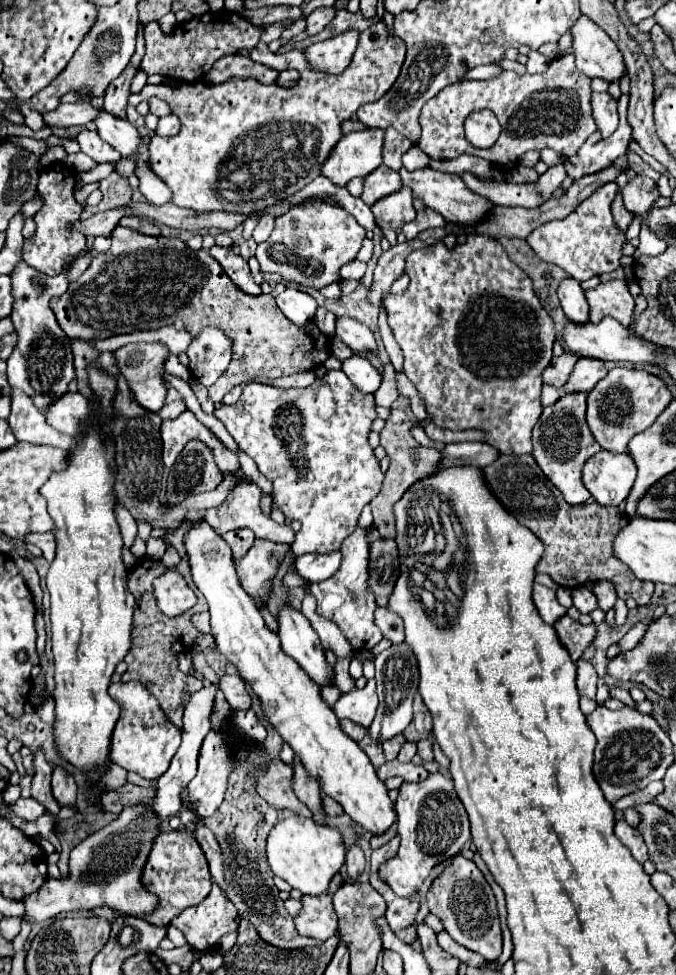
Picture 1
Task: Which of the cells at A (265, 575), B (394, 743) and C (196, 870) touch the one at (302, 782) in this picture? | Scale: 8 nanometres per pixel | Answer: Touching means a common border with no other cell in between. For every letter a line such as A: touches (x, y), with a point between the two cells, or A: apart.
A: apart
B: apart
C: apart

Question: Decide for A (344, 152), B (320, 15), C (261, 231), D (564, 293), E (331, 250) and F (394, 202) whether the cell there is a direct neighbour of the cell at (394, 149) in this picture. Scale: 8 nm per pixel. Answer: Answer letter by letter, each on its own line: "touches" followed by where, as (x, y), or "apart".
A: touches (381, 148)
B: apart
C: apart
D: apart
E: apart
F: apart

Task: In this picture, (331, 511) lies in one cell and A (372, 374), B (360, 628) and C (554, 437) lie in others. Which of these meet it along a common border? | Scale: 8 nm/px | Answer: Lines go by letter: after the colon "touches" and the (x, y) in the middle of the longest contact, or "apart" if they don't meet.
A: touches (355, 385)
B: touches (347, 537)
C: apart

